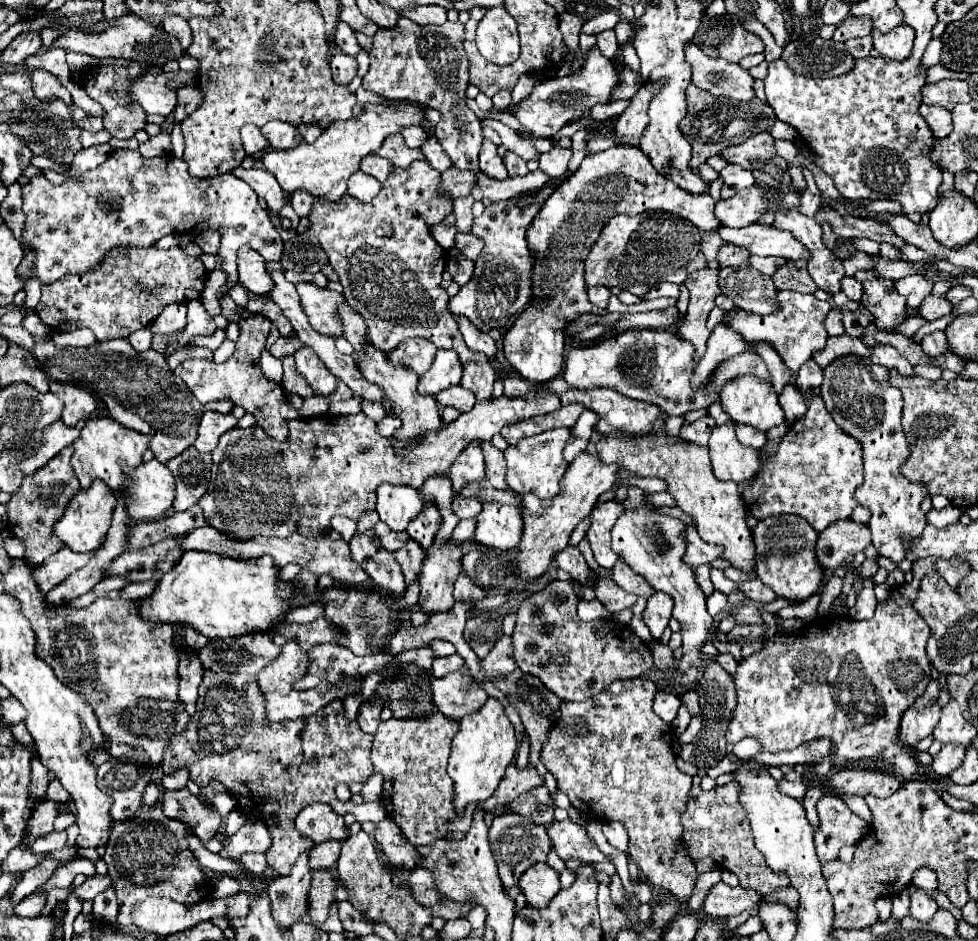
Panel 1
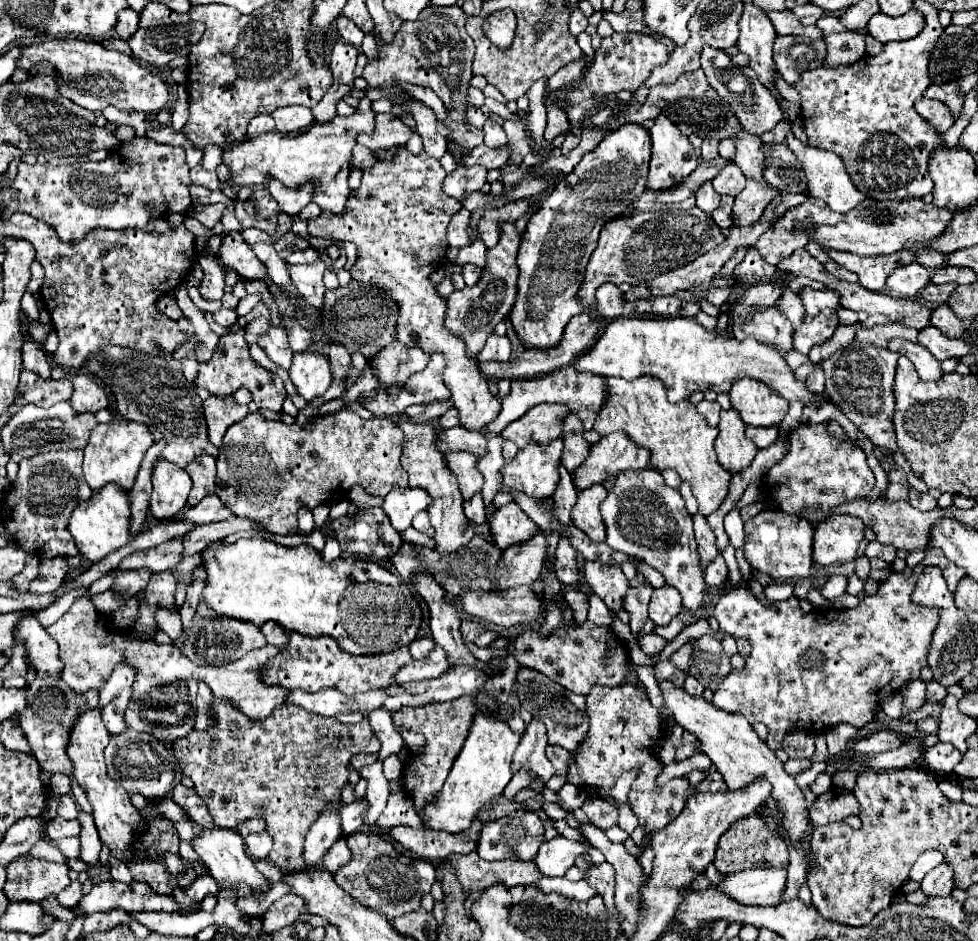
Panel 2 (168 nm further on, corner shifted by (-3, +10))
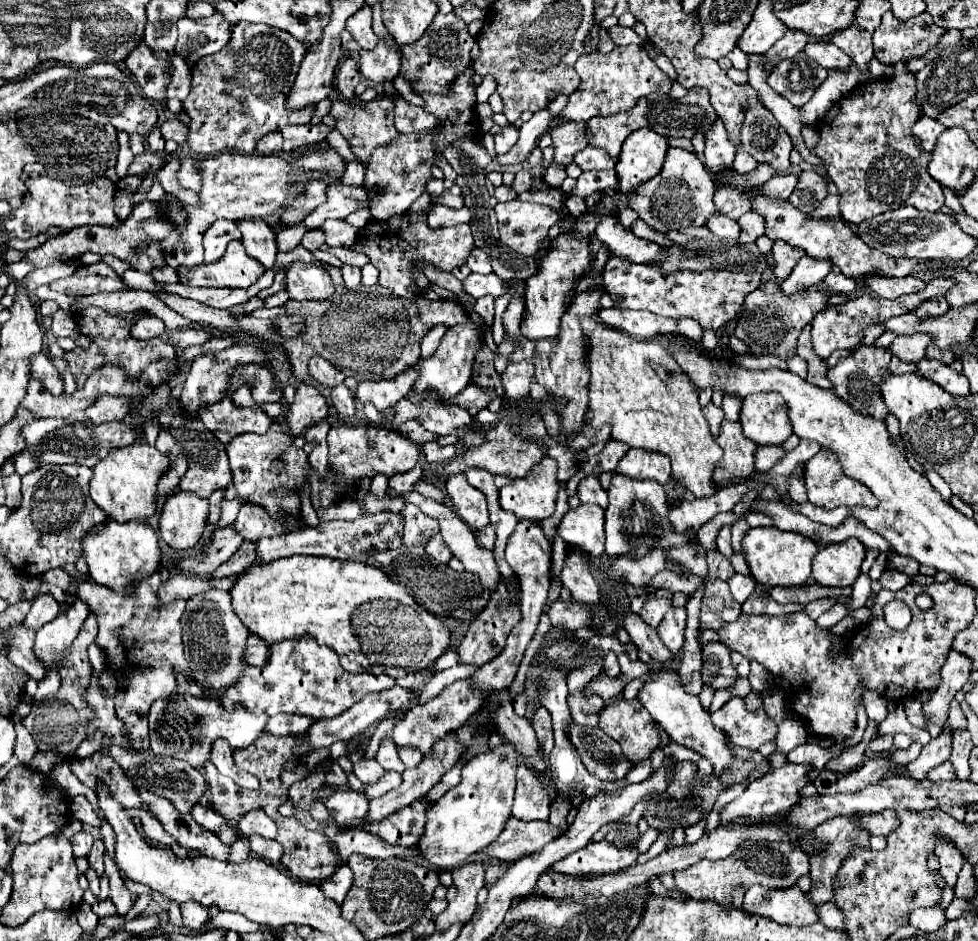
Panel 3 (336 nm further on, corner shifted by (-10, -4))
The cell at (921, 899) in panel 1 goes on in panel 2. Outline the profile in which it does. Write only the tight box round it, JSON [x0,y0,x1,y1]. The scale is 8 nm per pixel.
[921,862,955,896]

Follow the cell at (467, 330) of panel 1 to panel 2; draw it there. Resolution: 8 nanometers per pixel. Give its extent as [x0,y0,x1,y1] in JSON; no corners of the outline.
[477,334,511,362]

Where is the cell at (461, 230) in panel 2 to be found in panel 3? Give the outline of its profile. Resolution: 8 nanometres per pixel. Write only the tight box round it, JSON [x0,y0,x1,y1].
[466,246,492,274]

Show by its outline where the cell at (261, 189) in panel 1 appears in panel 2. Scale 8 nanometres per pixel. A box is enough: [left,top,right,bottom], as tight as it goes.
[269,180,313,216]

